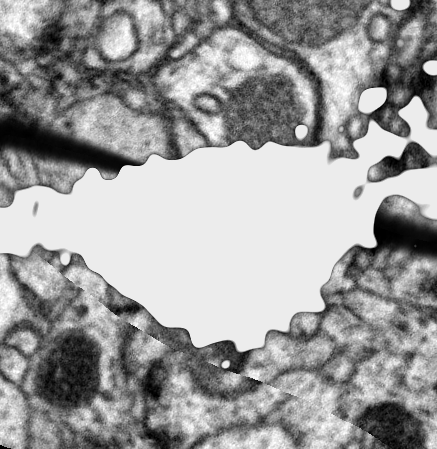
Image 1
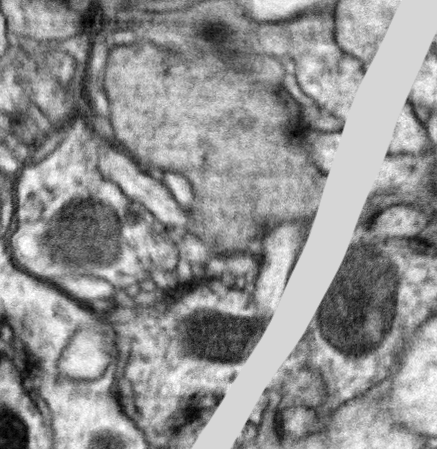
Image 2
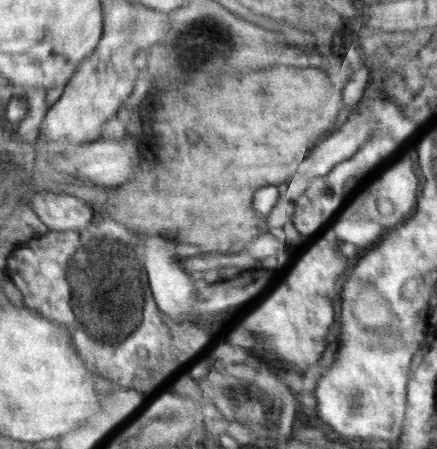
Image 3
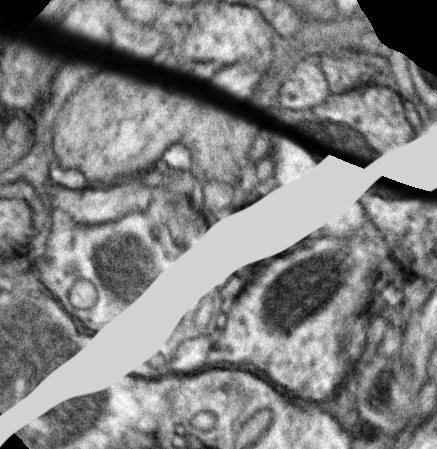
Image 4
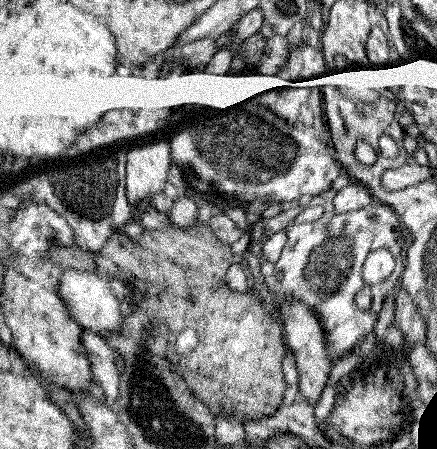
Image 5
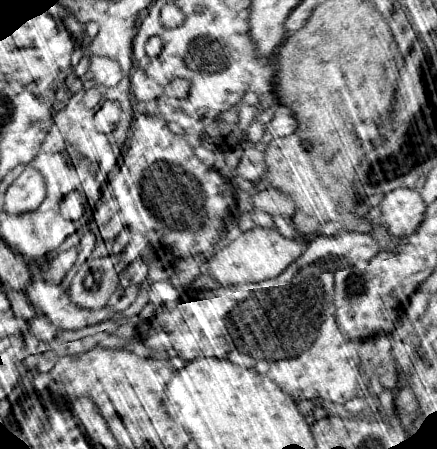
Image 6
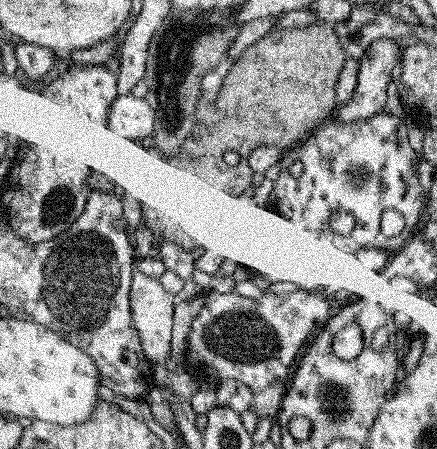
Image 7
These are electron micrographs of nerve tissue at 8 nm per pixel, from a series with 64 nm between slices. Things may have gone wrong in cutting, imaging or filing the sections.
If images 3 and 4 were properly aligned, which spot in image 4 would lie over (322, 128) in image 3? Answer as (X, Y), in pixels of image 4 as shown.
(115, 171)

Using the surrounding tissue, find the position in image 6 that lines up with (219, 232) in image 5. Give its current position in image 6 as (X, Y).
(257, 166)

